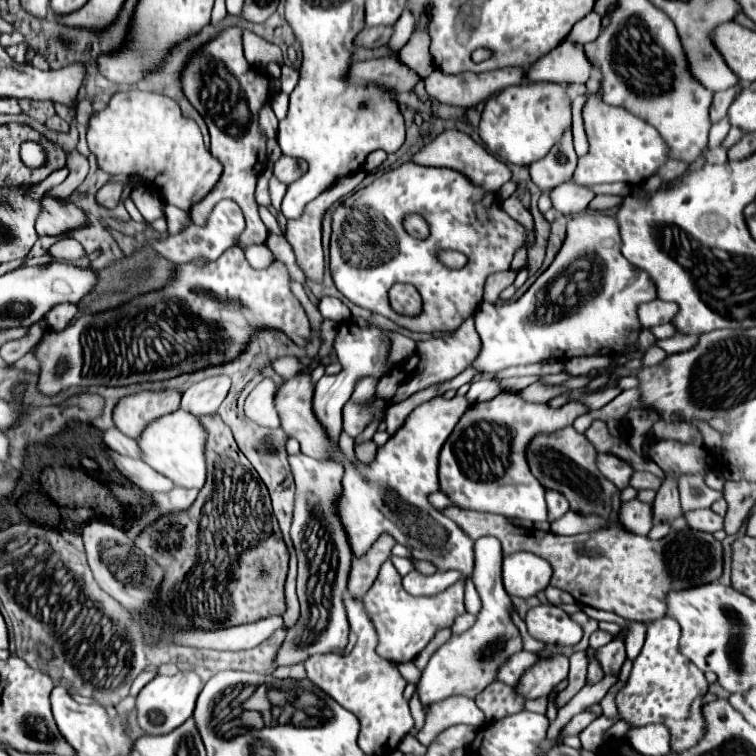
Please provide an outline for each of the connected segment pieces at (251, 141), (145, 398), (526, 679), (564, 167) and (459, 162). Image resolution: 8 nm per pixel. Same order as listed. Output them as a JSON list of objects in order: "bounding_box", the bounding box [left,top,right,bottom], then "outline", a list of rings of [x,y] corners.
[{"bounding_box":[180,27,270,249],"outline":[[[226,27],[214,39],[198,47],[184,63],[184,69],[180,71],[180,87],[184,97],[192,103],[192,107],[196,107],[196,111],[204,117],[212,137],[210,151],[224,165],[224,173],[216,183],[216,187],[190,209],[192,223],[202,227],[202,223],[206,223],[210,211],[220,199],[232,199],[238,203],[246,219],[246,229],[242,231],[242,237],[238,237],[236,245],[240,249],[250,245],[262,245],[268,237],[268,229],[258,217],[256,211],[258,203],[254,199],[254,189],[258,175],[268,165],[268,153],[266,153],[268,139],[264,137],[264,133],[260,133],[258,115],[260,109],[268,103],[270,77],[258,73],[258,69],[244,59],[240,27]]]},{"bounding_box":[114,389,180,439],"outline":[[[180,389],[140,391],[122,397],[114,407],[114,425],[128,437],[138,439],[144,427],[180,407]]]},{"bounding_box":[514,653,568,699],"outline":[[[558,653],[552,657],[542,657],[536,667],[526,671],[526,675],[514,685],[516,695],[526,699],[548,697],[554,687],[568,677],[568,657]]]},{"bounding_box":[530,131,576,193],"outline":[[[568,131],[544,159],[530,165],[530,177],[542,193],[548,193],[554,187],[570,181],[574,169],[576,169],[576,153],[572,145],[572,133]]]},{"bounding_box":[412,129,512,191],"outline":[[[446,129],[438,137],[434,137],[428,145],[424,145],[412,157],[412,163],[416,163],[416,165],[430,165],[430,167],[450,167],[450,169],[456,169],[456,171],[464,173],[476,185],[484,187],[486,191],[498,191],[512,177],[512,173],[506,167],[506,163],[502,163],[494,155],[490,155],[484,147],[480,147],[476,141],[472,141],[470,135],[466,135],[462,131],[456,131],[456,129]]]}]

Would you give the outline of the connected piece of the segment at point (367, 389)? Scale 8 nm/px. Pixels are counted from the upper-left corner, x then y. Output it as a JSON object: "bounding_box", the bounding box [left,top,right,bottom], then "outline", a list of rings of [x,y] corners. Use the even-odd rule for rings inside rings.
{"bounding_box":[351,377,376,404],"outline":[[[370,377],[370,379],[360,379],[357,382],[351,399],[359,404],[368,404],[371,402],[374,397],[374,393],[376,393],[376,379],[374,377]]]}

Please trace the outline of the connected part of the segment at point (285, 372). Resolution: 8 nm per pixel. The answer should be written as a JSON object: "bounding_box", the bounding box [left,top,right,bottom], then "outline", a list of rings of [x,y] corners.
{"bounding_box":[272,357,306,377],"outline":[[[280,357],[280,359],[274,359],[274,361],[272,361],[272,369],[274,369],[280,377],[290,377],[290,375],[294,375],[296,371],[306,369],[306,367],[304,367],[304,365],[300,365],[296,359]]]}

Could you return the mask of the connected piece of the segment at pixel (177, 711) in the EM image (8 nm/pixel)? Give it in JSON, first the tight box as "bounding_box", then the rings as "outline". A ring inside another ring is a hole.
{"bounding_box":[136,671,202,735],"outline":[[[180,671],[174,677],[154,677],[136,697],[136,721],[148,735],[166,735],[192,717],[196,697],[202,691],[202,681],[194,671]]]}

